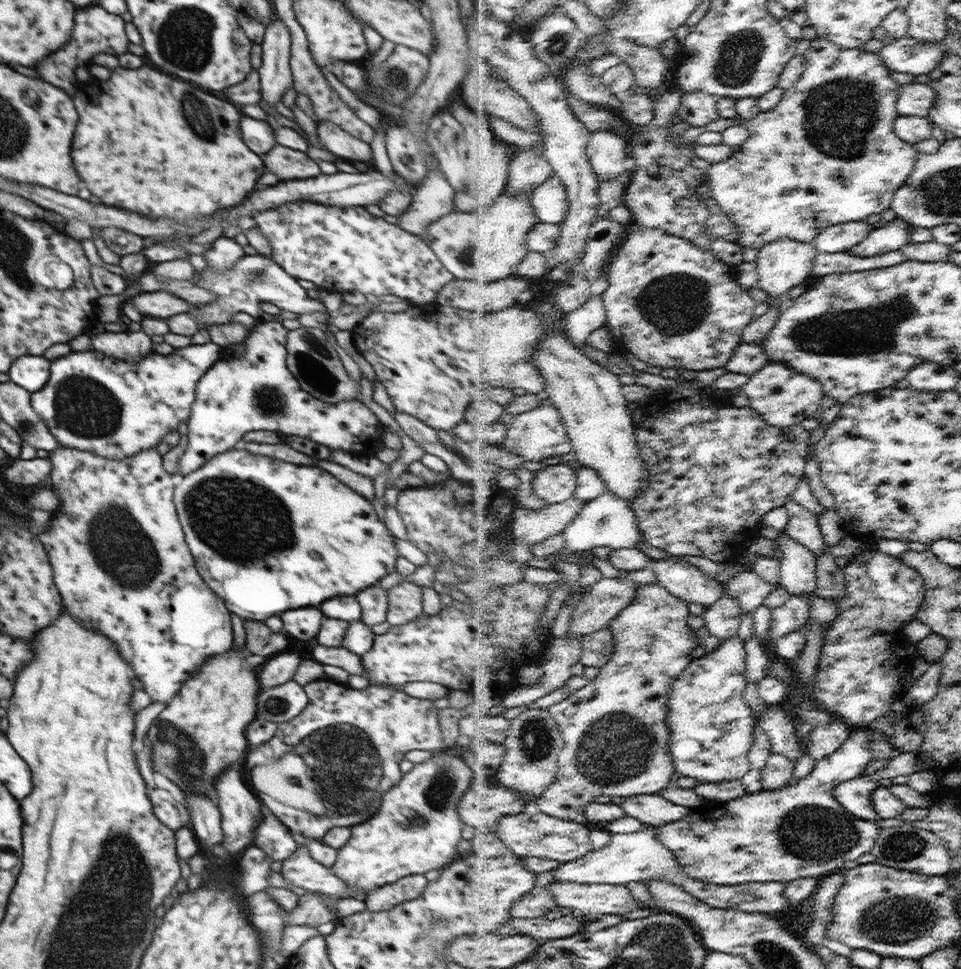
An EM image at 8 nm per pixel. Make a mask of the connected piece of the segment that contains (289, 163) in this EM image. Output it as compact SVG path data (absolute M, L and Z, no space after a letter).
M280 144L274 145L262 159L266 168L276 174L280 181L314 178L322 172L318 163L308 157L307 153Z

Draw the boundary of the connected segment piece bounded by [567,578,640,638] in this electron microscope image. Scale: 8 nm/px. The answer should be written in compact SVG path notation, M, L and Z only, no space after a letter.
M602 579L581 598L579 605L573 612L571 626L567 634L576 634L578 638L582 638L592 632L609 628L615 618L618 618L636 600L639 590L640 586L634 580Z

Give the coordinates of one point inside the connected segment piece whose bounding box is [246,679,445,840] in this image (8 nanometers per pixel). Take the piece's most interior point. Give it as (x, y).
(357, 738)

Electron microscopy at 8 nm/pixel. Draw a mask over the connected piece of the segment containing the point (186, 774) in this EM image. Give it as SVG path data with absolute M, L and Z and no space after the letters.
M228 650L224 654L212 655L210 659L198 667L198 671L182 683L180 691L168 702L166 708L160 712L155 728L147 732L148 742L152 746L152 768L166 776L172 784L176 784L184 794L196 793L210 797L209 788L214 787L214 779L230 765L238 762L246 754L248 739L246 728L257 718L256 702L260 684L258 684L258 670L246 662L250 654L244 650Z

